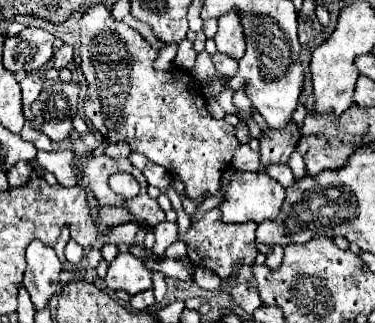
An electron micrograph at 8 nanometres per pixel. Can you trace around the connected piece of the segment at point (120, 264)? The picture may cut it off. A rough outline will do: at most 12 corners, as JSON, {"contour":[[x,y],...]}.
{"contour":[[130,252],[110,262],[104,282],[132,296],[152,288],[152,270]]}

